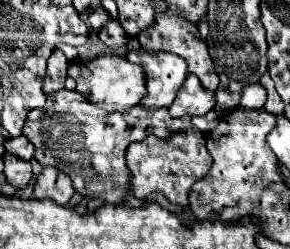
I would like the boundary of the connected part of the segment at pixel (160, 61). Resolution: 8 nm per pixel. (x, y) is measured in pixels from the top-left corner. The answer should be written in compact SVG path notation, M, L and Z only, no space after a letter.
M143 49L131 51L125 55L133 63L141 65L145 71L147 95L141 99L141 105L147 109L169 107L187 77L187 63L173 53L145 53Z

